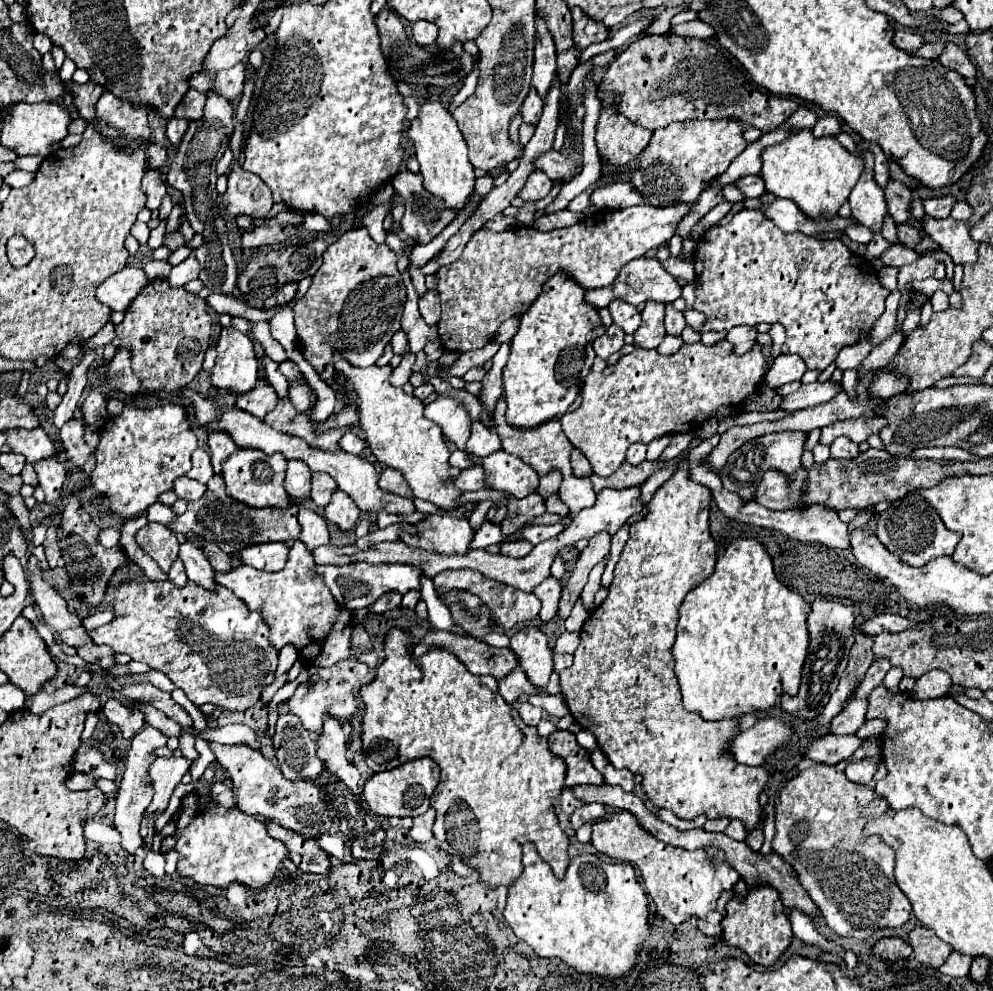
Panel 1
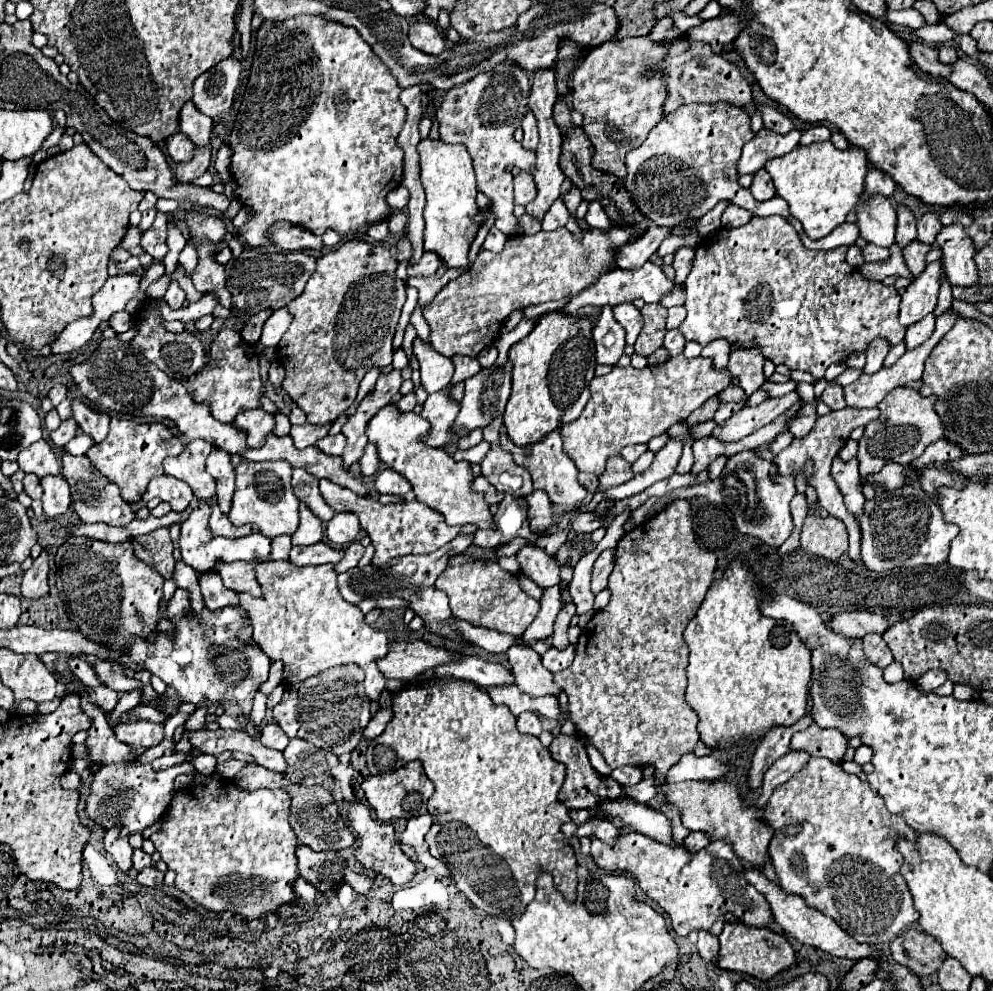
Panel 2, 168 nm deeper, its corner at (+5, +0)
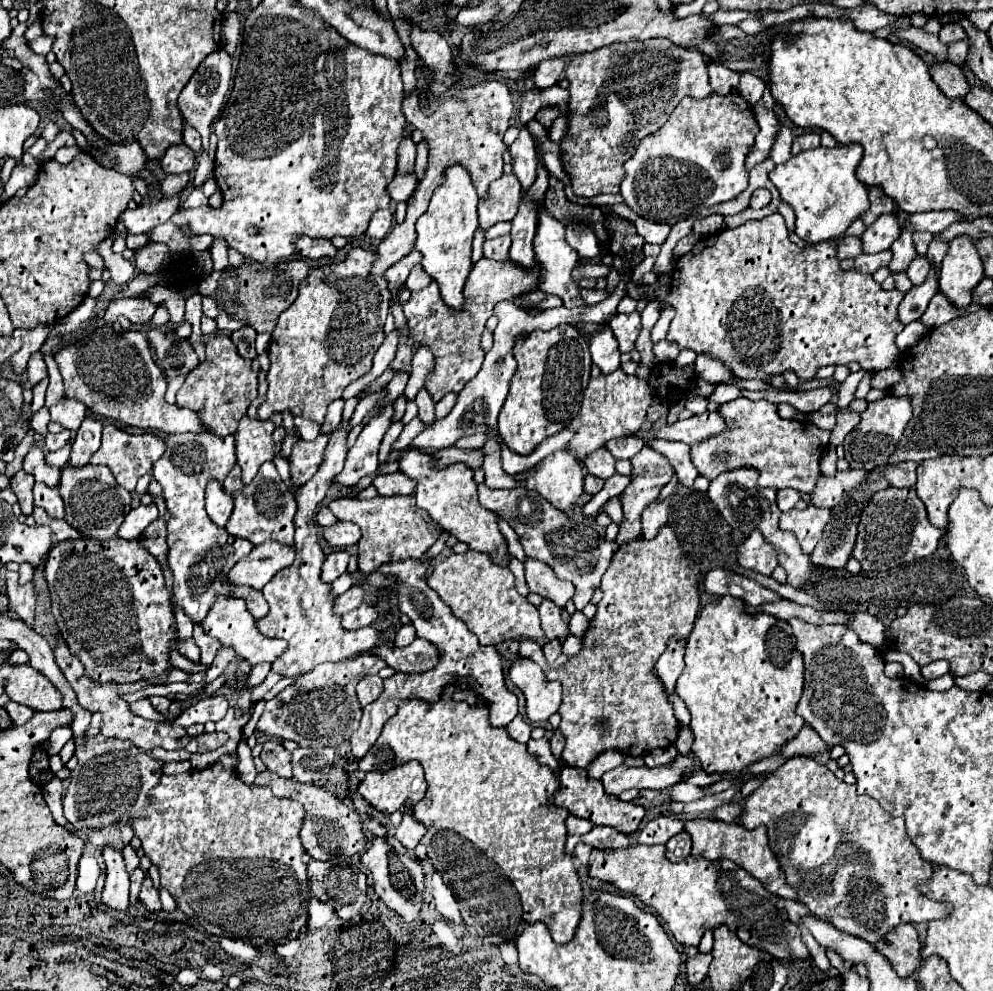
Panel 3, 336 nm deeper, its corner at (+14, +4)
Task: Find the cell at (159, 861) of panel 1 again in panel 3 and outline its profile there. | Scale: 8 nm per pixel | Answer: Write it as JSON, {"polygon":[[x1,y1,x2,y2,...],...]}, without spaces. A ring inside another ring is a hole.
{"polygon":[[145,877,145,881,143,881,143,889,141,889,141,903,147,907,147,911,151,911,151,913,155,913,155,911,161,911,163,909,163,905,161,905,161,899,159,899,159,893,157,893,157,889,153,887,153,883,151,883,151,879,149,877]]}

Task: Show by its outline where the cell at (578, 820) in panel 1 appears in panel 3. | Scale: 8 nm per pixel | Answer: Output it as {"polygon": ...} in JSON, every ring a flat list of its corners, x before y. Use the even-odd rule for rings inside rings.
{"polygon":[[593,827,593,831,581,835,581,841,595,849,603,849,603,851,629,847,629,839,621,835,619,831,613,831,611,827]]}

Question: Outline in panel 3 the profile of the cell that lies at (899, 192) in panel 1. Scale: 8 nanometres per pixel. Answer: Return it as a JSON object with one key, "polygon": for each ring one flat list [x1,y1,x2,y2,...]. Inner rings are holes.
{"polygon":[[905,229,905,231,901,233,901,237,897,239,897,243,893,243,891,253,893,253,893,259,891,259,891,263,889,263,891,273,907,271,907,269,909,269,909,263,917,257,909,229]]}

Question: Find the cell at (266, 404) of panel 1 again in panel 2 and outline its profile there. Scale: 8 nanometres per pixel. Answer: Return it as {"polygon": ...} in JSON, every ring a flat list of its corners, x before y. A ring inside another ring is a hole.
{"polygon":[[262,407,256,409,244,409,234,419,236,427,248,433,248,447,260,447,266,439,266,435,274,429,274,417,266,413]]}

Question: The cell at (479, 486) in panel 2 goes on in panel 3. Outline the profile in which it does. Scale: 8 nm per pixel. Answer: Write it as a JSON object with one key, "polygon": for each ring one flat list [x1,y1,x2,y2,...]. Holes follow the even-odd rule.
{"polygon":[[479,485,479,501,485,509,499,513,499,517,515,529,527,557,547,563,559,579,573,581,577,593,573,603,579,611,583,611,583,607,591,601,593,591,599,587,601,577,609,569,619,545,615,541,607,541,597,527,573,521,569,515,555,509,547,499,535,495,527,487,489,489,487,485]]}

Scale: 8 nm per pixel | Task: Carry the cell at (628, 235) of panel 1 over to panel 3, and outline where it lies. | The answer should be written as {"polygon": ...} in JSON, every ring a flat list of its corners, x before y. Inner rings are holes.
{"polygon":[[481,259,469,273,465,283,465,305,463,309,447,307,439,295,439,287,431,281,425,289,411,293,409,301,403,305,403,313,407,319,405,331,399,331,399,345,395,359,389,363,393,373,411,373,411,359,415,349,425,345,431,349,435,357,433,371,425,379,425,389,431,395,433,403,441,401,447,393,459,393,467,381,471,381,483,363,485,351,481,349,481,331,485,329,485,321,493,315,493,307,503,299,513,299,523,293,535,291,539,279,539,267,521,269,511,261,495,263,493,259]]}

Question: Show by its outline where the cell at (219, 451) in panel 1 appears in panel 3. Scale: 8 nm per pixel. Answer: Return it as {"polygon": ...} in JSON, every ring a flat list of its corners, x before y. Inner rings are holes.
{"polygon":[[213,481,207,487,207,515,219,527,225,527,233,513,233,497,223,493,223,485]]}

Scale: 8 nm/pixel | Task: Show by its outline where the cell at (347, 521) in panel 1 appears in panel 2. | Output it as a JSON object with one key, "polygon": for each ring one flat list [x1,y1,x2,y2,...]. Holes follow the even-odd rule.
{"polygon":[[334,513,328,521,326,535,334,545,348,545,360,537,360,521,354,513]]}

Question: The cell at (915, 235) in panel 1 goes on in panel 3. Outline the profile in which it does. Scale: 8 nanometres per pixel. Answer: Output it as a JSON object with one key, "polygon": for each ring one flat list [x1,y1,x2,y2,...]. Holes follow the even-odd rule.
{"polygon":[[915,257,911,267,909,267,907,277,913,281,913,285,921,285,927,279,929,269,931,269,931,265,929,265,929,261,925,257]]}

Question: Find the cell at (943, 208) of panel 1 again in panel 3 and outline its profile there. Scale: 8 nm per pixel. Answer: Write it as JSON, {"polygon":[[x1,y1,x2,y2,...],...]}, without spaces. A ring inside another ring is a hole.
{"polygon":[[913,233,913,243,915,243,915,249,917,249,917,255,925,255,931,241,933,241,931,233]]}

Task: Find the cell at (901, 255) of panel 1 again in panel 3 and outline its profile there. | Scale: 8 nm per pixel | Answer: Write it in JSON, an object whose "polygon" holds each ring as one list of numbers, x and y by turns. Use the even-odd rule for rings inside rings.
{"polygon":[[843,237,843,239,839,239,839,243,837,243,837,259,839,261,843,261,847,257,855,259,859,253,863,253,859,237]]}

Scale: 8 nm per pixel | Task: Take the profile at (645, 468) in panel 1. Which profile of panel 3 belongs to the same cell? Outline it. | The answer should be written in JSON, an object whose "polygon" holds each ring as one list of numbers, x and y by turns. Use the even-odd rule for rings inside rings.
{"polygon":[[601,447,593,453,589,453,585,459,583,459,583,465,585,469,595,475,595,477,601,477,601,479,609,479,613,473,615,473,615,459,613,455]]}

